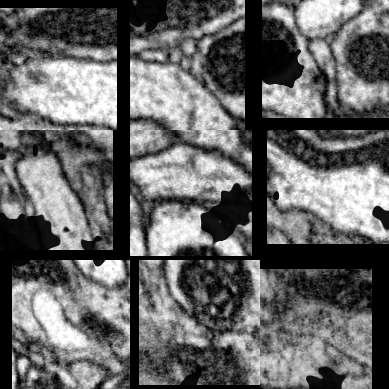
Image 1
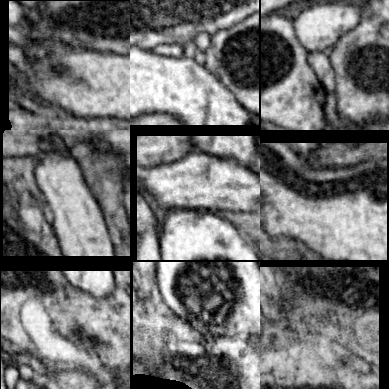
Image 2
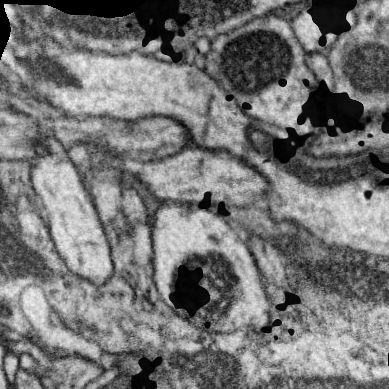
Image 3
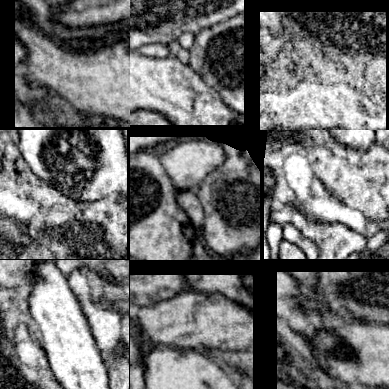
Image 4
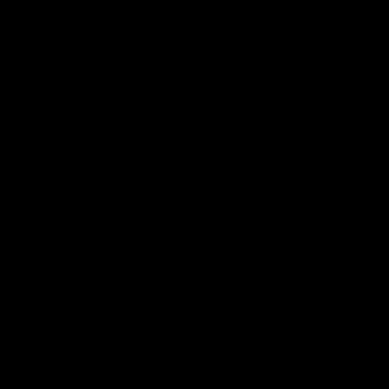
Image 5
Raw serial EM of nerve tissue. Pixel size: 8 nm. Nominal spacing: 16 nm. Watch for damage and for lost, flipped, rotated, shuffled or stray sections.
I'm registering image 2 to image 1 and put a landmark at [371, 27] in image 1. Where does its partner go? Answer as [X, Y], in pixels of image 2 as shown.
[371, 39]

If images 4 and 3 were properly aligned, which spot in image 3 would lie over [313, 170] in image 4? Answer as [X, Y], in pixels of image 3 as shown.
[50, 300]

